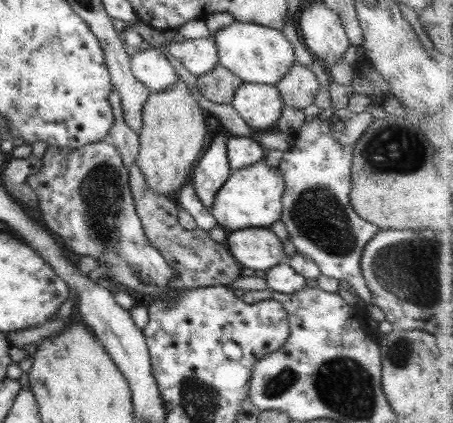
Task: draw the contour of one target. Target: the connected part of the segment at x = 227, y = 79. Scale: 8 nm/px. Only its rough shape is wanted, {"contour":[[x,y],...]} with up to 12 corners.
{"contour":[[217,63],[197,77],[197,88],[214,104],[232,105],[244,82]]}

